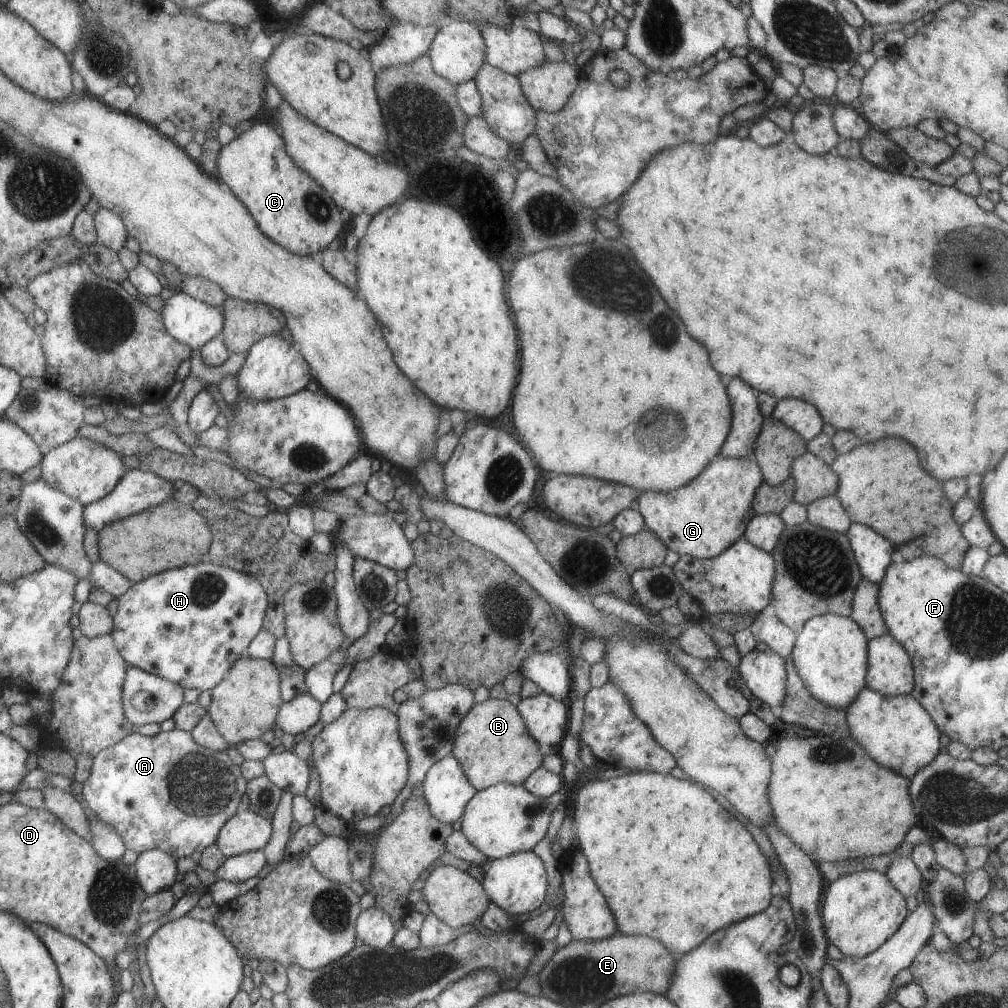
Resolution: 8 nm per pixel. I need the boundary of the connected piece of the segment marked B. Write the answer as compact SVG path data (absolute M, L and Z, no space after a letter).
M490 698L472 706L458 725L453 744L453 755L477 791L498 783L522 785L541 766L544 752L528 732L517 705Z

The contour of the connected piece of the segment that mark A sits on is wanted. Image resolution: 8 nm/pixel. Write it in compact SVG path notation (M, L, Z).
M174 729L170 731L160 731L154 736L141 735L138 732L132 732L120 742L101 750L94 758L91 766L91 773L88 780L83 784L83 791L80 799L83 800L85 806L90 807L99 817L100 821L104 821L108 826L111 826L124 841L125 848L134 850L138 854L150 849L160 849L168 854L171 854L175 859L180 857L190 857L193 852L202 852L205 848L217 842L219 832L225 822L228 822L232 815L235 815L240 807L240 800L247 792L248 781L244 778L241 771L241 766L234 764L226 751L213 751L204 748L198 744L191 731L183 731L182 729Z

